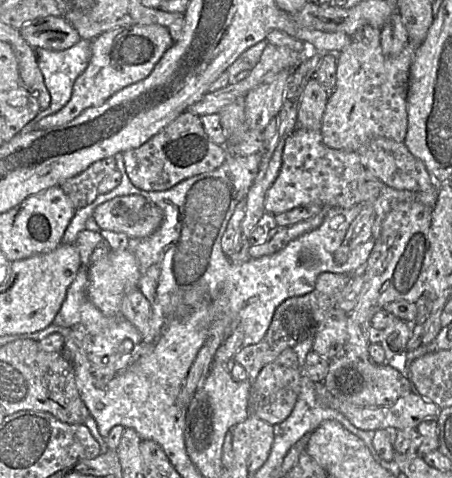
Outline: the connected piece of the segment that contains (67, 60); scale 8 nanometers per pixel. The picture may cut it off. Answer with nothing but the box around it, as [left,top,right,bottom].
[20,39,91,132]

